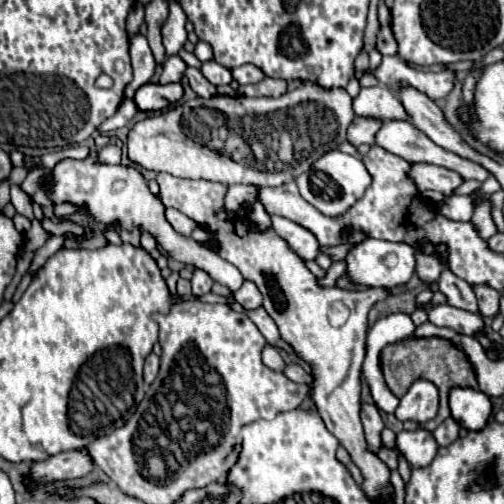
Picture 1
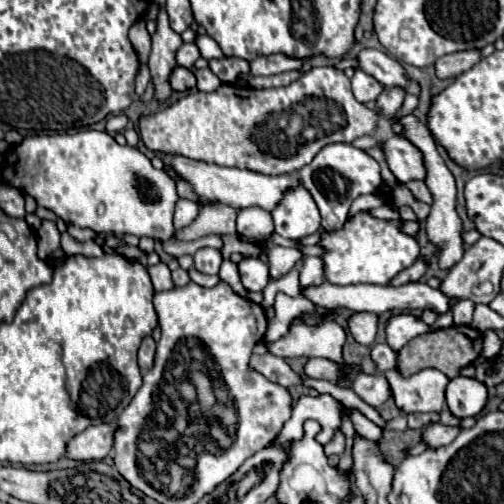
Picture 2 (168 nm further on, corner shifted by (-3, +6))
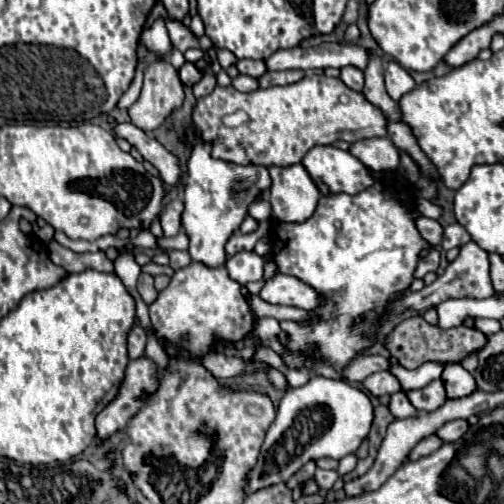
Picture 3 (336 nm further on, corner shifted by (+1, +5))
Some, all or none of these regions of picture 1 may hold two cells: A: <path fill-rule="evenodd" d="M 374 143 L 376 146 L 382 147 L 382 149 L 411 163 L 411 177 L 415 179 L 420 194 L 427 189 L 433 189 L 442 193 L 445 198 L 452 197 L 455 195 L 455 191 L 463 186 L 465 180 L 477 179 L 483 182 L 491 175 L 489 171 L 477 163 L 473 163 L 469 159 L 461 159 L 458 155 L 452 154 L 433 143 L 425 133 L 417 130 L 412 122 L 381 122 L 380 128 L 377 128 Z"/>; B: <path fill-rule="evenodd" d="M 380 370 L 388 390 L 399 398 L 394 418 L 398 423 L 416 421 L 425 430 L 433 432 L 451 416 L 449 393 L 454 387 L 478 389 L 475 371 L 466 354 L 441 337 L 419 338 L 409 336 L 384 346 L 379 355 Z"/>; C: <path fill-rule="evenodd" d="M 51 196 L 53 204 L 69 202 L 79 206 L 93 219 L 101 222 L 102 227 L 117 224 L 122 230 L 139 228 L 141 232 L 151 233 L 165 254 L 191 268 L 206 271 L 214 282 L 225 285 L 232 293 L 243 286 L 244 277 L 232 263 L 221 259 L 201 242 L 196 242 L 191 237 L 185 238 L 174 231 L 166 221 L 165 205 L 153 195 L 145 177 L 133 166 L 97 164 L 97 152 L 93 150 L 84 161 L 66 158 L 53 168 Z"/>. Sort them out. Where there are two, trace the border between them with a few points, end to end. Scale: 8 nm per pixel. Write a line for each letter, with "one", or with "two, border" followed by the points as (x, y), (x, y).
A: two, border (411, 164), (413, 162), (423, 162), (443, 166), (455, 170), (465, 179)
B: two, border (400, 398), (418, 378), (435, 386), (438, 409), (422, 425)
C: one

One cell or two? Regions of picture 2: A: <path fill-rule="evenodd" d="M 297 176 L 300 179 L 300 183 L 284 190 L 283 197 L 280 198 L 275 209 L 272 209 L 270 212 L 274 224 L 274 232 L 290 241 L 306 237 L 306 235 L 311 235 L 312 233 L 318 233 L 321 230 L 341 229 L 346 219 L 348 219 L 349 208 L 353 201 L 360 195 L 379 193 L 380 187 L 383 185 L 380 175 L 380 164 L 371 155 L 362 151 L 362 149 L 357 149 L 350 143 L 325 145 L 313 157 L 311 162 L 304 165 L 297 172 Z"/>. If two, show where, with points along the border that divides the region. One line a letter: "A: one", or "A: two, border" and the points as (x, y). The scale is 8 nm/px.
A: two, border (300, 183), (308, 190), (318, 209), (322, 229)

